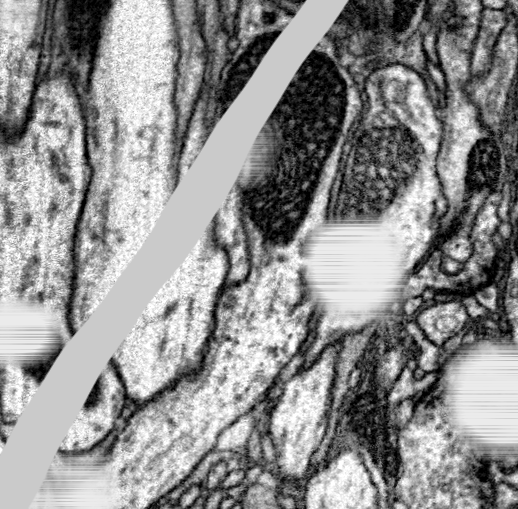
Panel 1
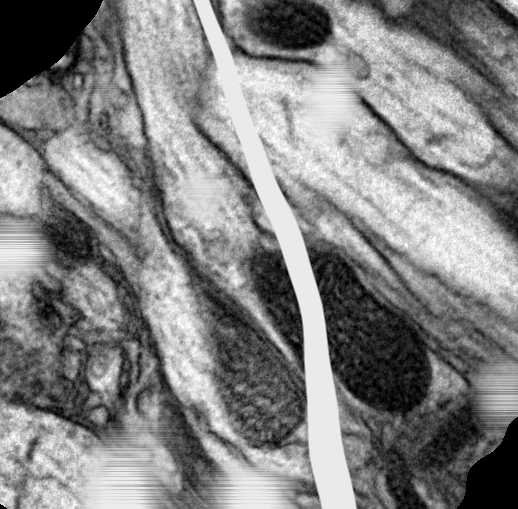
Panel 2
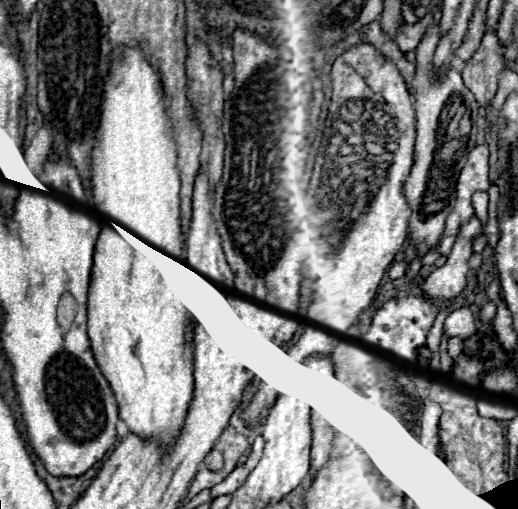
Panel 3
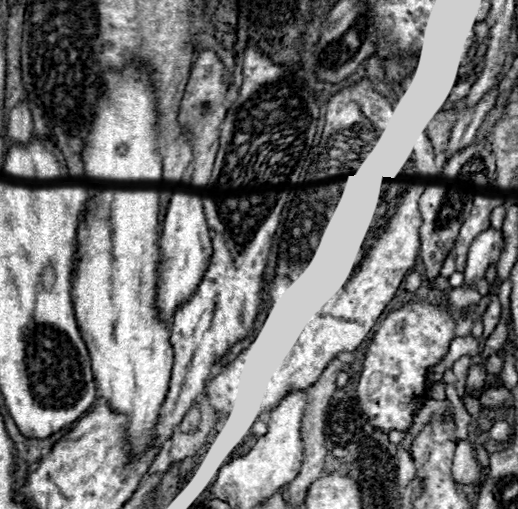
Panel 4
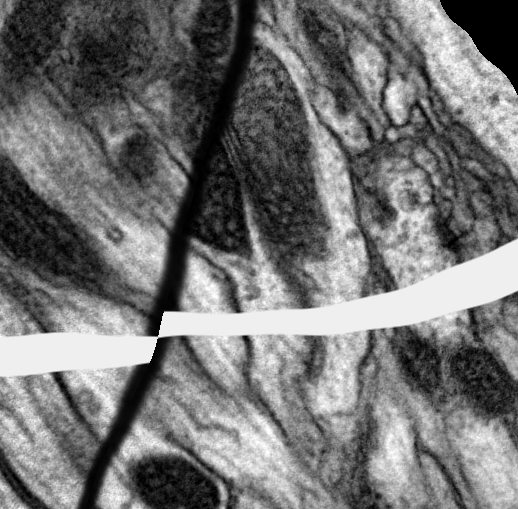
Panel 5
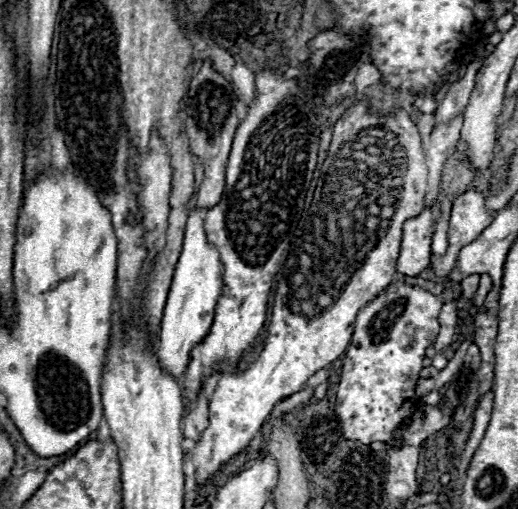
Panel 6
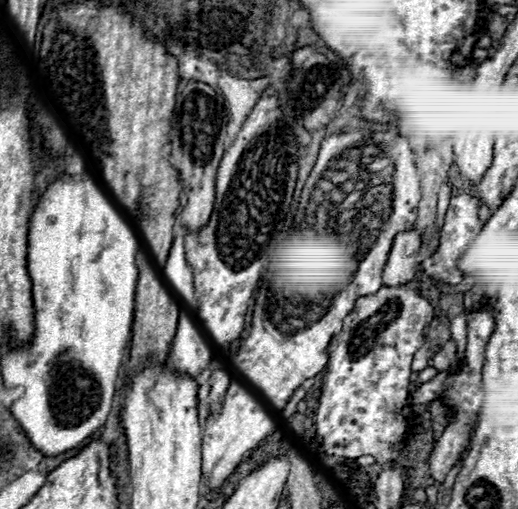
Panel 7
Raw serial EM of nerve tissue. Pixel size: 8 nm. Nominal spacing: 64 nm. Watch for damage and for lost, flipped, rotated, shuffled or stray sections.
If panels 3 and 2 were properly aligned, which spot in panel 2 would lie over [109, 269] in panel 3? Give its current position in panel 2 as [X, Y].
[357, 123]

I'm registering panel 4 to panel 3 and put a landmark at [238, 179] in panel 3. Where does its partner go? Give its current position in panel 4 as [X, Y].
[226, 173]

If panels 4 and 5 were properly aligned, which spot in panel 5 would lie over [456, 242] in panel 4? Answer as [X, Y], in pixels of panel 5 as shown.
[369, 112]

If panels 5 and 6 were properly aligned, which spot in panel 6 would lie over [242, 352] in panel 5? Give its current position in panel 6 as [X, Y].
[201, 328]

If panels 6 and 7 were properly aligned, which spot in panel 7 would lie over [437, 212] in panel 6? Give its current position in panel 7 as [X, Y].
[431, 217]

